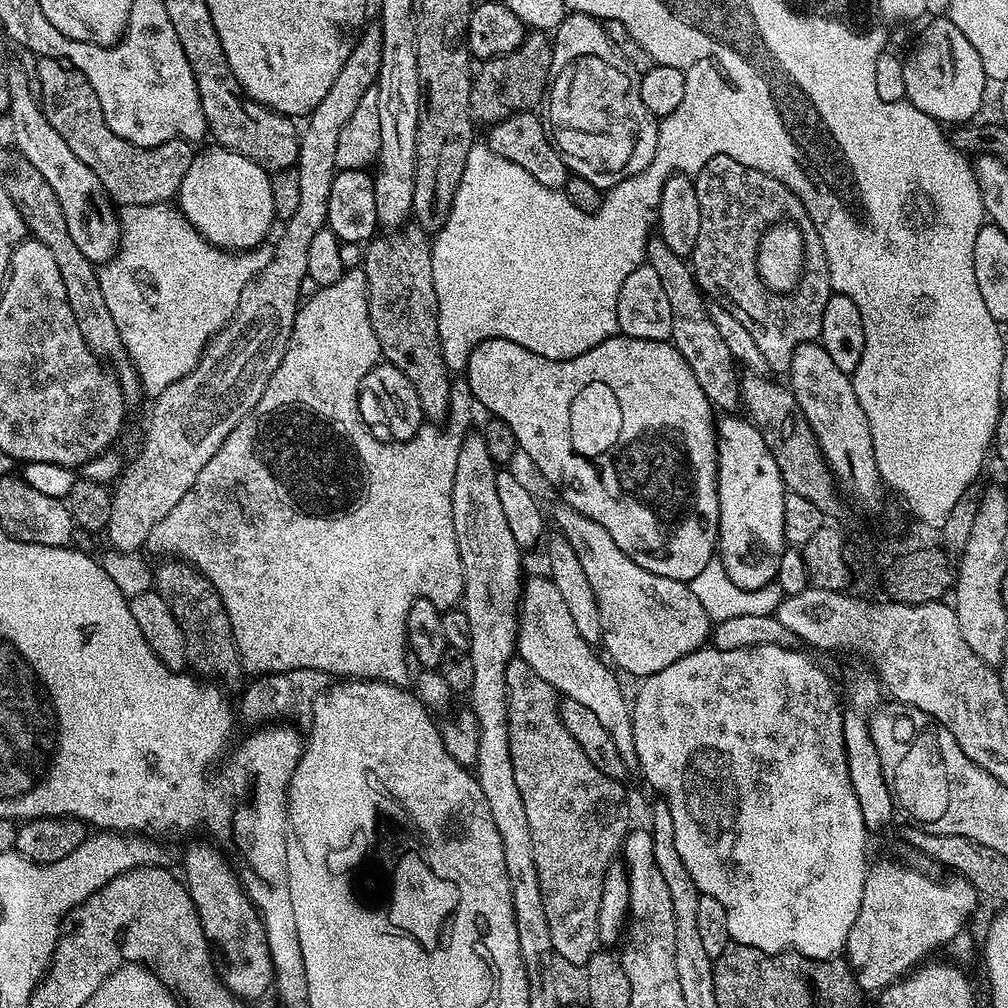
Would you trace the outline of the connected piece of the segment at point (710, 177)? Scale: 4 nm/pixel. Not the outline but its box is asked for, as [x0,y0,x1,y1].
[690,154,832,373]

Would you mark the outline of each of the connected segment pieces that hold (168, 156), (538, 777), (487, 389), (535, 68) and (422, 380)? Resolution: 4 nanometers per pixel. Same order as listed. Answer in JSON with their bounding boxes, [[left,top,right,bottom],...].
[[36,56,194,206],[505,658,630,966],[466,334,720,582],[468,30,554,126],[362,226,453,421]]

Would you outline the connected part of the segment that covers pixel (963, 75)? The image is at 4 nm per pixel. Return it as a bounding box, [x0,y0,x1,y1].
[903,18,986,125]

